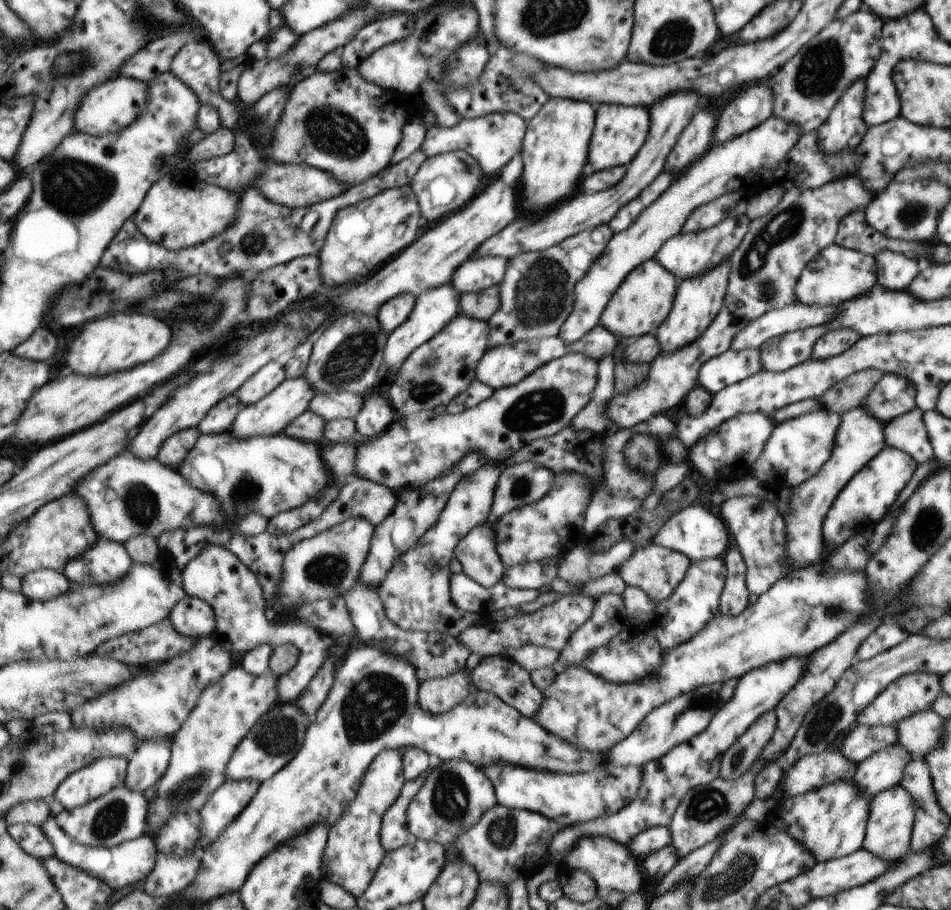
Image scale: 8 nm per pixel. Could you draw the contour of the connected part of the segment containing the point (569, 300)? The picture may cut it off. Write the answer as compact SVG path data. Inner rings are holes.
M599 225L598 227L582 230L577 234L563 239L561 243L554 244L540 251L525 251L515 255L507 261L503 278L498 286L497 310L486 320L489 325L488 348L499 345L513 344L517 341L528 341L545 337L554 337L561 330L561 326L569 318L573 310L574 284L588 271L591 263L603 252L607 241L614 231L610 225Z

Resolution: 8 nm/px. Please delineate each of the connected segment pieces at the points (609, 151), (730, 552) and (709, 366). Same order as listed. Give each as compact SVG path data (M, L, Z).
M601 103L597 106L595 114L595 128L589 142L589 156L587 162L592 172L606 168L625 166L629 160L641 150L642 144L649 134L650 116L649 109L645 107Z
M735 544L727 549L726 555L721 559L726 566L726 577L719 597L718 612L727 617L734 617L741 614L749 604L747 602L749 589L745 582L746 566Z
M733 347L721 355L703 363L697 374L697 383L711 394L735 384L761 370L758 349L744 348L736 351Z

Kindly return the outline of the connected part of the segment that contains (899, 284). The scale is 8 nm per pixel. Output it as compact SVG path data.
M887 249L874 254L876 284L891 291L903 291L915 275L919 274L920 262Z

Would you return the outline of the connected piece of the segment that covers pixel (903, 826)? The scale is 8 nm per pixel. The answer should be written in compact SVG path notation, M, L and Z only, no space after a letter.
M895 785L875 795L869 802L869 816L861 848L884 861L899 861L904 858L909 853L915 810L910 794L901 786Z

